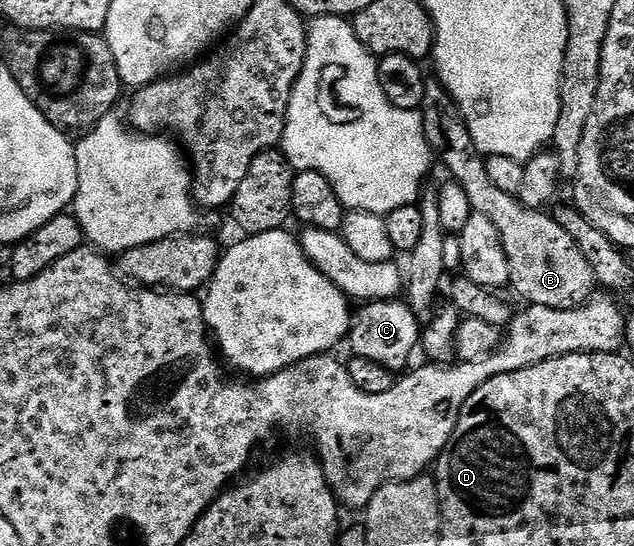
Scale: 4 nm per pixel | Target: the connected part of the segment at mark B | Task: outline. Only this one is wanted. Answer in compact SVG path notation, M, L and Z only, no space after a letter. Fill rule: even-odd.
M428 80L421 112L425 139L432 154L443 160L444 167L451 172L450 180L460 185L465 195L469 195L472 210L485 215L485 219L491 220L493 227L497 227L503 250L509 259L510 288L515 289L517 296L524 297L527 305L554 309L576 309L586 305L597 289L589 259L581 255L581 247L573 243L573 235L569 235L569 231L565 231L565 227L561 227L550 212L525 207L516 194L501 191L501 187L493 184L484 154L473 143L473 135L469 135L469 127L457 103L438 80Z

